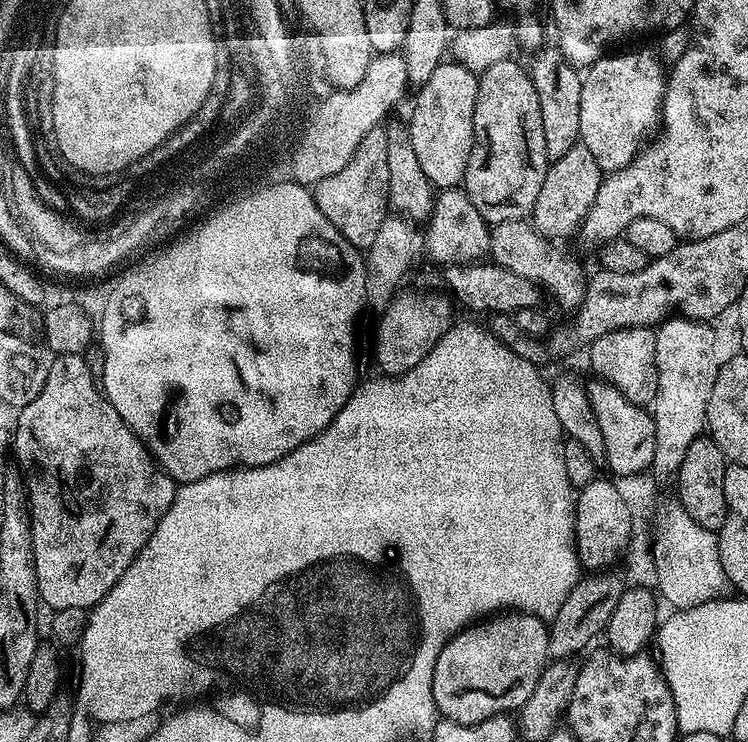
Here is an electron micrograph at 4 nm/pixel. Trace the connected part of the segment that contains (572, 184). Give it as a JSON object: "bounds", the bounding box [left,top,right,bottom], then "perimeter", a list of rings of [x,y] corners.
{"bounds":[530,143,602,242],"perimeter":[[[582,143],[570,146],[570,151],[562,154],[562,158],[551,161],[542,178],[542,190],[530,217],[536,233],[553,242],[561,242],[567,236],[575,237],[590,206],[594,206],[594,198],[598,198],[601,179],[602,173],[594,154],[590,154]]]}

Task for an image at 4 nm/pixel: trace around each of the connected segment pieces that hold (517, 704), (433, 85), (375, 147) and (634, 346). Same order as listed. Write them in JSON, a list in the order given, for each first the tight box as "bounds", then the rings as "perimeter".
[{"bounds":[432,610,549,724],"perimeter":[[[508,610],[483,622],[473,623],[456,636],[451,636],[440,648],[438,660],[434,662],[432,689],[437,713],[443,719],[459,724],[477,724],[491,716],[515,713],[533,694],[549,660],[548,624],[528,612]]]},{"bounds":[406,62,478,190],"perimeter":[[[441,62],[434,74],[415,93],[416,105],[412,108],[412,121],[406,127],[410,134],[410,142],[414,142],[414,154],[418,154],[418,163],[422,165],[422,174],[432,183],[433,189],[452,190],[463,181],[470,150],[474,142],[474,102],[478,98],[477,73],[466,70],[466,66],[455,62]]]},{"bounds":[314,127,390,250],"perimeter":[[[383,127],[370,130],[358,146],[354,158],[338,174],[322,178],[314,186],[316,205],[322,214],[350,242],[361,250],[367,250],[378,238],[382,222],[390,215],[388,202],[388,171],[386,170],[386,146],[388,133]]]},{"bounds":[590,328,658,406],"perimeter":[[[623,328],[602,334],[590,346],[592,368],[599,379],[605,380],[630,402],[651,406],[658,394],[658,362],[654,354],[656,334],[652,328]]]}]

